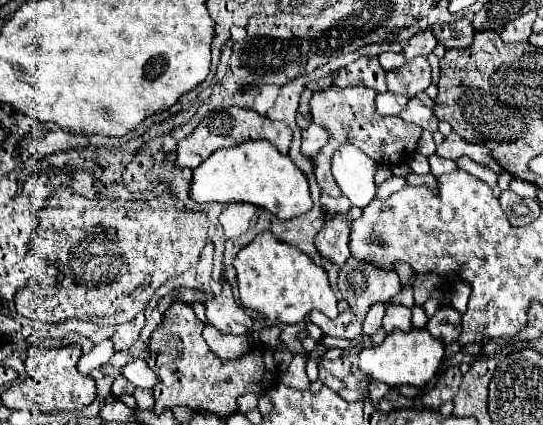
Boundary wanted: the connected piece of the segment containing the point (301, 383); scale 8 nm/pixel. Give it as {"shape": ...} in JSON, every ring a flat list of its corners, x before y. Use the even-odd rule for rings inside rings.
{"shape":[[293,356,293,362,289,364,289,368,281,374,283,384,297,388,297,390,307,390,309,388,309,378,305,374,305,358,303,356]]}

